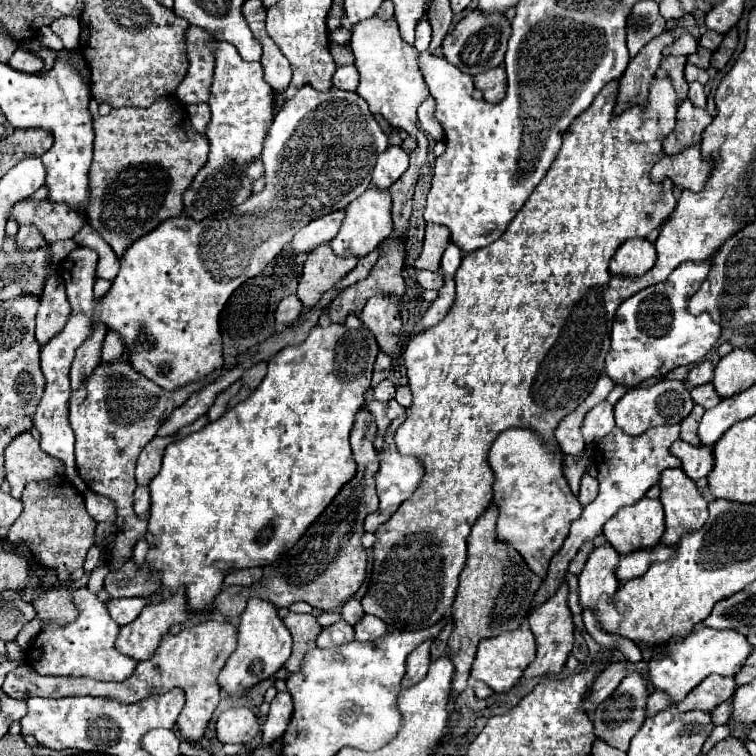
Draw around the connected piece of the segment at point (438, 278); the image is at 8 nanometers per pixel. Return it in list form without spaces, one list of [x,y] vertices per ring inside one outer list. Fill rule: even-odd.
[[[415,271],[415,279],[423,289],[441,289],[443,287],[443,275],[437,271]]]

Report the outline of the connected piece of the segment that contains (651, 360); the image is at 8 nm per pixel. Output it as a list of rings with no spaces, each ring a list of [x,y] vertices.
[[[709,261],[681,263],[667,281],[643,289],[619,305],[605,365],[607,375],[615,383],[635,387],[645,379],[663,377],[679,365],[699,363],[715,347],[721,327],[708,313],[697,316],[687,311],[687,301],[705,281],[709,265]]]

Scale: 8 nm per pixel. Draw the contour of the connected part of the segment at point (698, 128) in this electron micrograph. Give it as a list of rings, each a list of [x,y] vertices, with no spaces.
[[[687,99],[677,107],[677,125],[663,139],[663,151],[673,155],[673,151],[681,151],[689,143],[699,143],[703,129],[713,121],[713,117],[699,107],[693,107]]]

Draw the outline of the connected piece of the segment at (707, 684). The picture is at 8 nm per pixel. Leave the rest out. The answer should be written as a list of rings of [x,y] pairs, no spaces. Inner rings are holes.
[[[709,675],[697,685],[681,703],[675,707],[679,711],[713,711],[719,703],[727,701],[735,693],[735,679],[733,677],[721,677],[721,675]]]

